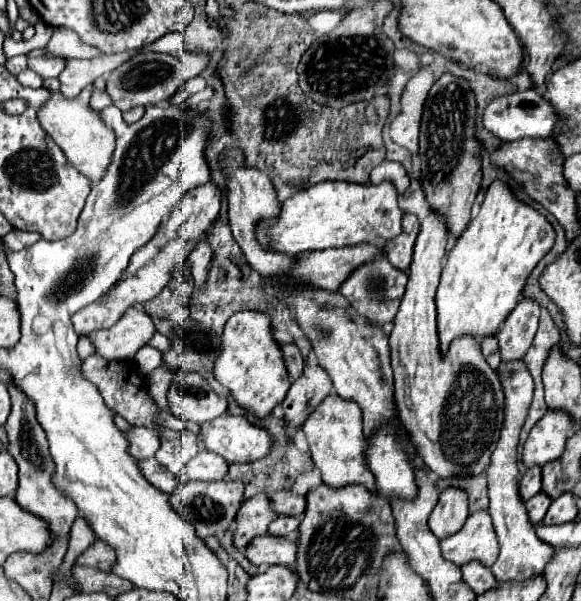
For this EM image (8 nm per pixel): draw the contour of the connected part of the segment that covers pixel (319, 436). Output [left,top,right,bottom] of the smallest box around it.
[304,397,376,493]

